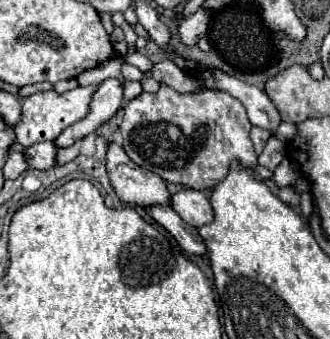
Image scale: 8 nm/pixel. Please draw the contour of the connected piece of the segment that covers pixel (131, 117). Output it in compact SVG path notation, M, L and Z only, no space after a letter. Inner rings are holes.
M160 85L156 93L142 91L136 99L130 99L124 107L124 119L120 125L122 147L126 155L140 167L160 175L168 183L180 183L190 189L210 189L214 183L222 181L228 173L232 159L238 159L244 167L256 165L256 153L250 141L250 121L246 117L244 105L224 91L200 89L180 95L168 85Z

